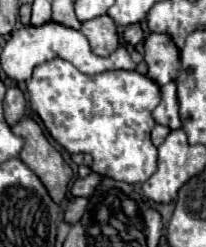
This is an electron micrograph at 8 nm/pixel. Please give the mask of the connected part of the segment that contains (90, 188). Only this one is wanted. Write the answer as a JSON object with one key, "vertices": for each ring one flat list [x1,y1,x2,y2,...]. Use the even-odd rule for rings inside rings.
{"vertices":[[91,172,89,176,75,180,75,184,71,186,71,194,73,194,73,196,91,196,91,194,95,192,95,188,99,186,101,180,103,180,101,174]]}

